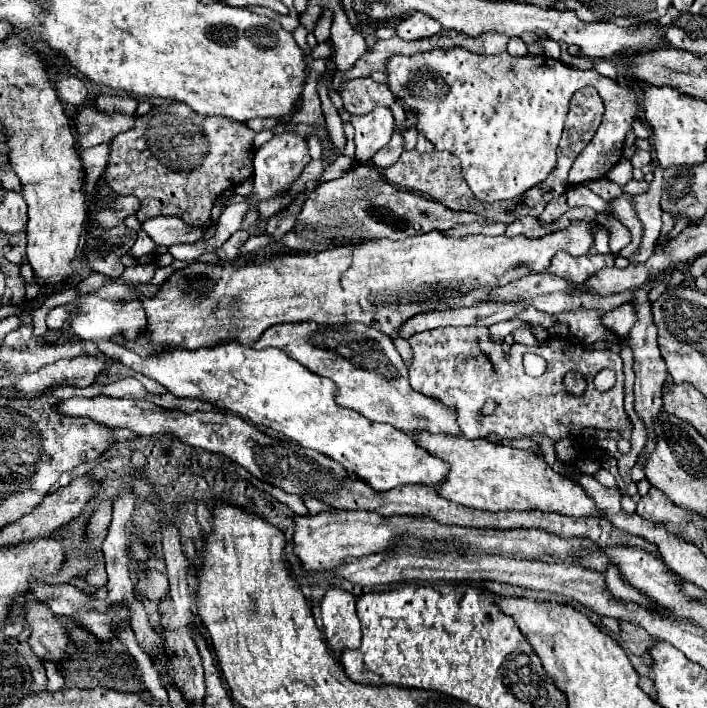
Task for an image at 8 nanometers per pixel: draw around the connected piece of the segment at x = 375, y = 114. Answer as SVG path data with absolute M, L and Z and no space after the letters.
M375 108L367 116L351 116L355 128L355 158L357 162L367 162L377 150L387 146L393 136L393 114L389 108Z

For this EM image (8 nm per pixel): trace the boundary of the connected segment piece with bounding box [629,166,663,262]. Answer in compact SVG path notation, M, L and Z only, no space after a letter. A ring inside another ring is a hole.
M657 166L653 174L655 174L655 180L651 182L649 190L645 194L641 194L641 196L633 196L633 200L631 200L639 220L643 222L643 238L641 238L641 244L639 244L637 252L629 258L629 262L647 262L647 258L657 248L657 238L659 238L659 232L661 232L659 198L661 198L663 168Z

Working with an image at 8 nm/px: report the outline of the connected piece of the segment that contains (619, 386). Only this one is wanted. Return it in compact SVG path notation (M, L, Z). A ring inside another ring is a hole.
M467 326L467 328L439 328L439 330L427 330L421 334L415 334L409 338L411 350L413 350L413 358L409 364L409 380L411 386L423 394L435 396L437 400L443 400L443 404L451 404L457 408L457 416L459 416L459 426L463 428L463 436L465 438L483 438L483 436L497 436L503 440L509 438L527 438L535 432L551 436L555 442L559 442L561 438L570 437L574 440L579 439L579 434L584 428L604 429L611 431L617 429L621 432L623 438L631 438L633 425L625 410L623 410L623 360L617 352L611 350L591 350L587 352L583 348L583 344L571 344L571 340L567 338L549 338L539 346L523 346L523 344L513 344L511 346L511 354L505 356L501 346L495 344L489 338L489 330L487 328L477 328L477 326ZM525 352L533 352L539 354L541 358L545 358L547 362L547 370L539 376L527 376L523 370L523 354ZM603 368L611 368L617 374L617 382L609 392L599 392L595 390L593 378L599 370ZM569 372L581 372L587 380L587 390L583 396L569 396L563 390L563 376ZM495 398L499 402L497 410L491 416L483 416L483 404L485 400Z

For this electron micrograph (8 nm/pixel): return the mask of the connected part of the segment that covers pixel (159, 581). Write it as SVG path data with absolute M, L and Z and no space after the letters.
M143 570L135 580L137 600L161 600L169 592L167 574L161 570Z

